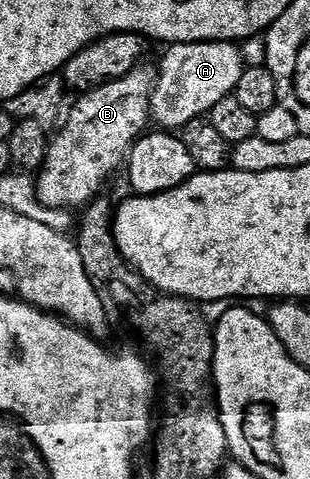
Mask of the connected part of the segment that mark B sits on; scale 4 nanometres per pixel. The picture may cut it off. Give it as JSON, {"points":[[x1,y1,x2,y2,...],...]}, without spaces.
{"points":[[138,65,122,79,94,87,78,98,81,100,70,109,61,132,50,138,45,164,36,172,36,198,40,204,78,208,88,205,98,198,109,174,126,162,134,143,151,123,155,71,145,66]]}

